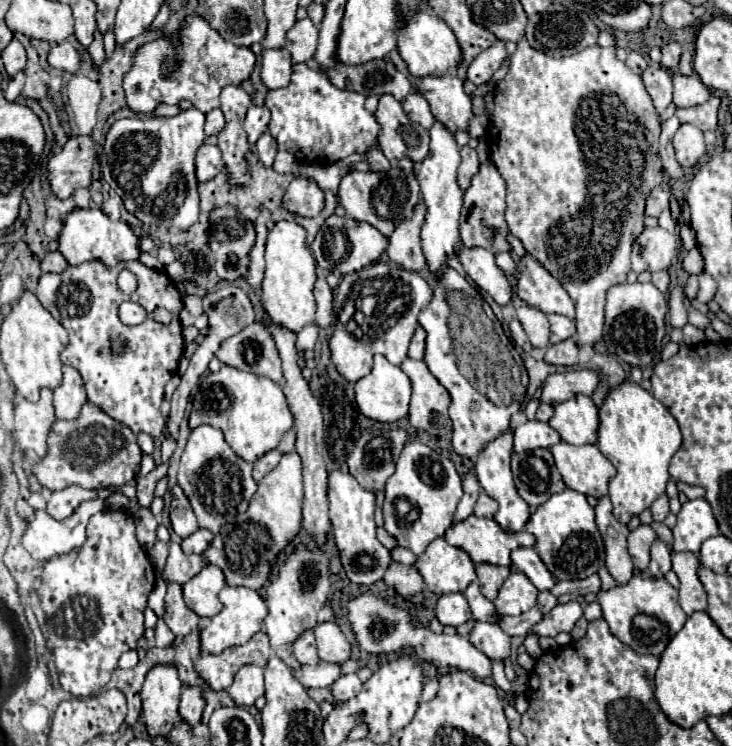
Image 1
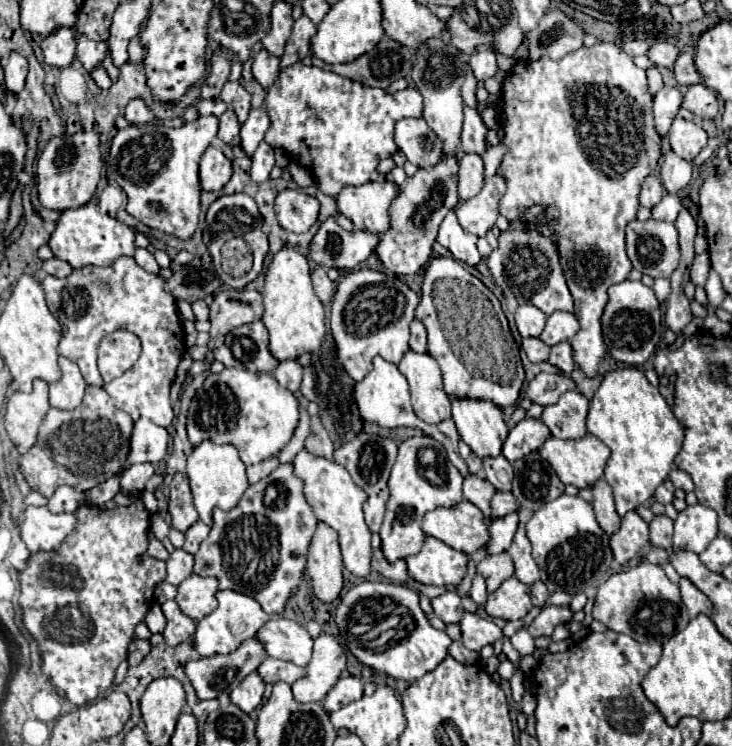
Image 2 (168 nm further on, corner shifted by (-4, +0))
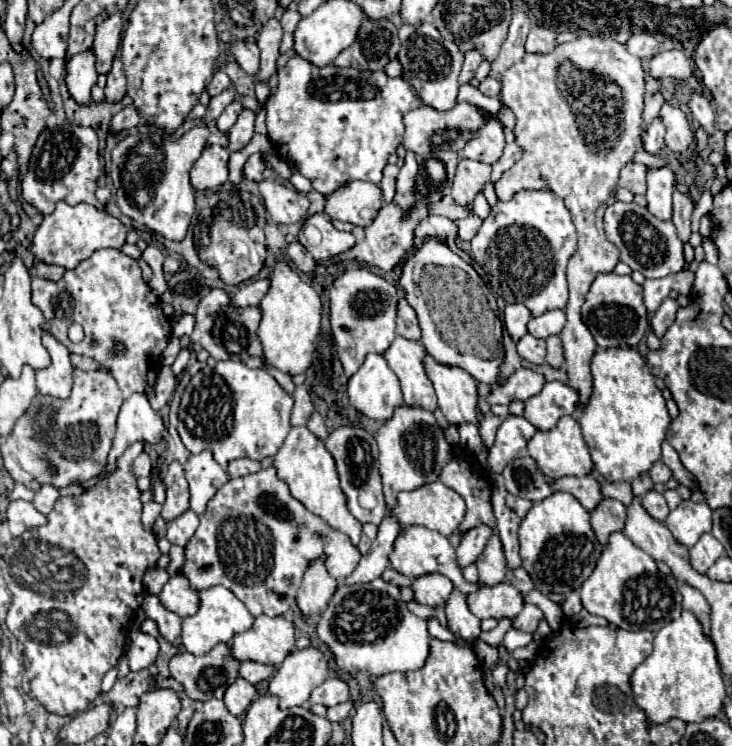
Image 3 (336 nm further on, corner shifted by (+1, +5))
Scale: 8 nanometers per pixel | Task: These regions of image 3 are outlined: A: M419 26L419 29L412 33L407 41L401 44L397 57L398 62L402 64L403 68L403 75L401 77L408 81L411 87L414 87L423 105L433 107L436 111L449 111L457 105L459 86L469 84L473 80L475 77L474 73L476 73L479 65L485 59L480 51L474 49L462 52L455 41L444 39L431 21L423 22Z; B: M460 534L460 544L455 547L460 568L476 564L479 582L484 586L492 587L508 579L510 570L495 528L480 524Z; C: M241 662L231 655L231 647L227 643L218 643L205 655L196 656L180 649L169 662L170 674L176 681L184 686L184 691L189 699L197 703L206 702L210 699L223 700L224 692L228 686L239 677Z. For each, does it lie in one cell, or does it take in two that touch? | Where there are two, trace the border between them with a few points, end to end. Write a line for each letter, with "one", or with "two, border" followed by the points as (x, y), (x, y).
A: two, border (464, 52), (458, 76), (460, 84)
B: two, border (495, 530), (489, 536), (483, 551), (475, 559), (475, 563)
C: one

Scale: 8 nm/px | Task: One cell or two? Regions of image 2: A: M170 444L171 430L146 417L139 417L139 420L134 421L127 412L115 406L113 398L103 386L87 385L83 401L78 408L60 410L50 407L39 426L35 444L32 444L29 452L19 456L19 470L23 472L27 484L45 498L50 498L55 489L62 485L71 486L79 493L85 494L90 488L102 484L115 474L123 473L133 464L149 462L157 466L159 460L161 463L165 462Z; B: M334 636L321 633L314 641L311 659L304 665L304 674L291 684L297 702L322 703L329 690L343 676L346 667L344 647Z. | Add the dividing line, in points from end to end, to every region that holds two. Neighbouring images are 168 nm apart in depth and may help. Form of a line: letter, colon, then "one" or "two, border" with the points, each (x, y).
A: two, border (134, 421), (127, 454), (120, 466), (123, 471)
B: one

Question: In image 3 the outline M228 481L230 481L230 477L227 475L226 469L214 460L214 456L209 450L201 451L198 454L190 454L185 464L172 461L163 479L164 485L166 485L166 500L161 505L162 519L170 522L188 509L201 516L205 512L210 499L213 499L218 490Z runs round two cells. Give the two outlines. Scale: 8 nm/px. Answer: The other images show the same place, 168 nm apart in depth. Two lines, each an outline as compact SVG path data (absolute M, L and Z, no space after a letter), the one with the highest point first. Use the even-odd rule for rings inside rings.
M209 450L190 454L183 468L189 485L190 509L201 516L207 503L230 481L230 477L226 469L214 460Z
M172 461L163 482L166 485L166 500L161 505L161 517L164 521L170 522L190 509L189 485L185 479L183 464Z

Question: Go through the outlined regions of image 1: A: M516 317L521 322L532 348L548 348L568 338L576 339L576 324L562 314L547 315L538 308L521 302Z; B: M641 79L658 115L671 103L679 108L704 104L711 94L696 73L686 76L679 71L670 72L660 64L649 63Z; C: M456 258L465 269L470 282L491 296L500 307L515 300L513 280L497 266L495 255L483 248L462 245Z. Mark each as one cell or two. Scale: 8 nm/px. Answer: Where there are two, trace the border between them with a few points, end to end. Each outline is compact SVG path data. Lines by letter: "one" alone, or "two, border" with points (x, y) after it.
A: two, border (548, 315), (550, 330), (550, 344)
B: two, border (671, 72), (669, 76), (673, 87), (672, 102)
C: one

